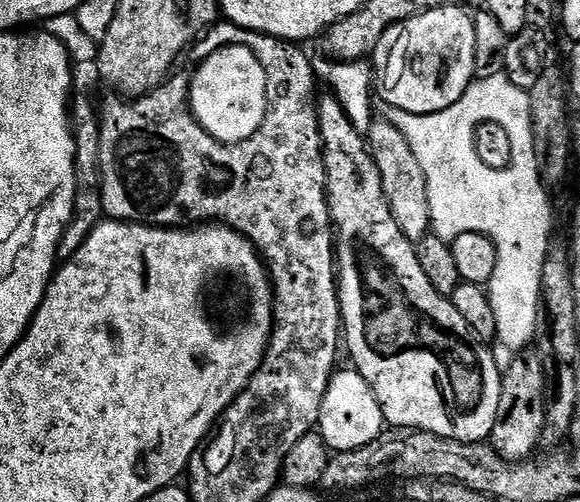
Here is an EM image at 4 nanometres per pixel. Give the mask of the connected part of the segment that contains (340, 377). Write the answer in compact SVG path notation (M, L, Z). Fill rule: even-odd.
M354 370L336 371L327 387L317 425L317 431L328 449L332 453L357 450L357 446L365 446L376 440L384 430L385 421L381 406L365 378L361 378L361 374Z

